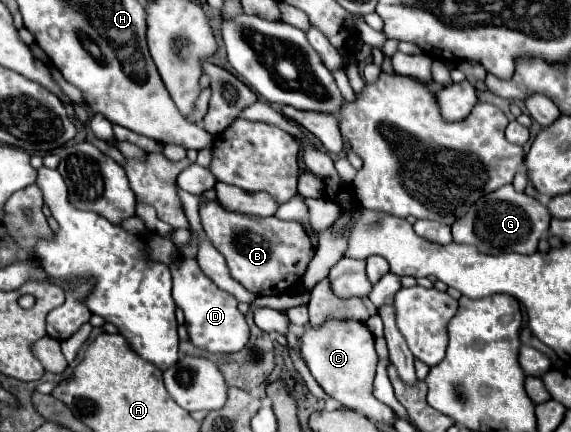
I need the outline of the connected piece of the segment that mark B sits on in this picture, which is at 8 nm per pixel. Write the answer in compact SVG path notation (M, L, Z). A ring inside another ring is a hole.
M218 202L202 204L200 218L206 220L206 224L202 224L206 238L226 258L232 278L238 280L252 294L280 296L288 292L302 280L308 262L314 256L310 238L306 236L300 222L286 222L274 216L260 218L236 214L224 210Z

